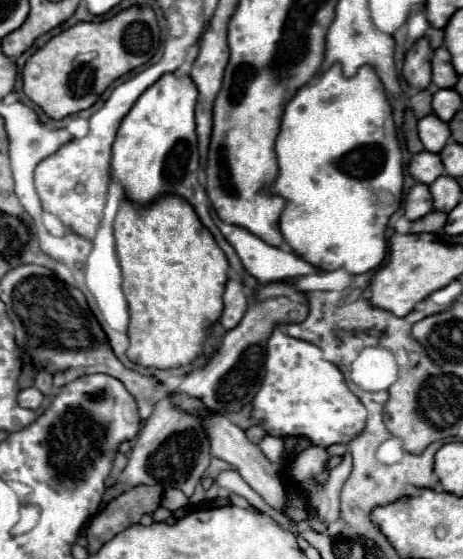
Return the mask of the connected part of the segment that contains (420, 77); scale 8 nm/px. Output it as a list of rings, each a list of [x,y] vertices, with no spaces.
[[[418,39],[406,53],[402,75],[410,87],[428,89],[432,83],[432,73],[428,73],[428,57],[432,55],[428,39]]]

